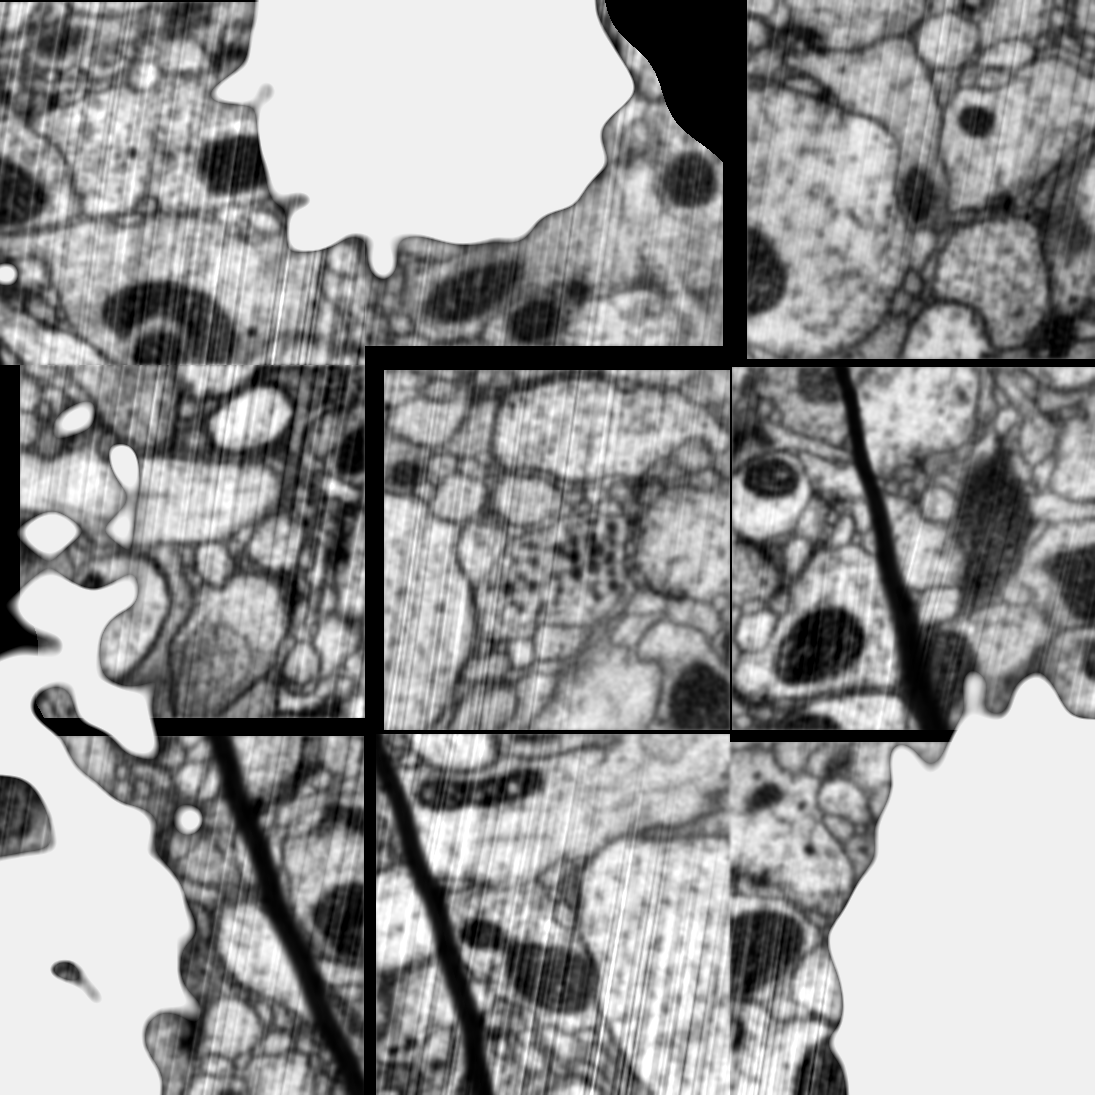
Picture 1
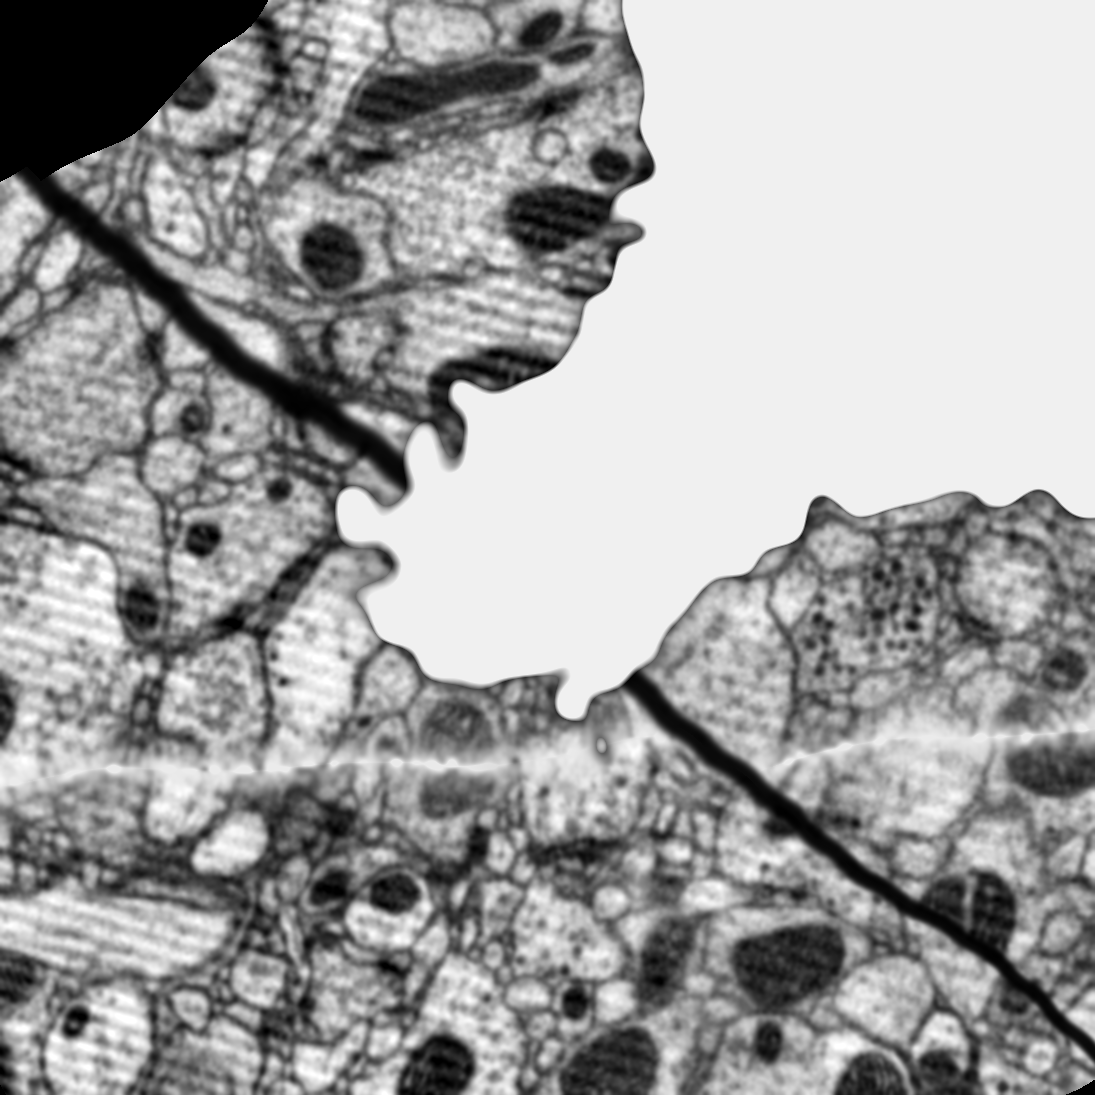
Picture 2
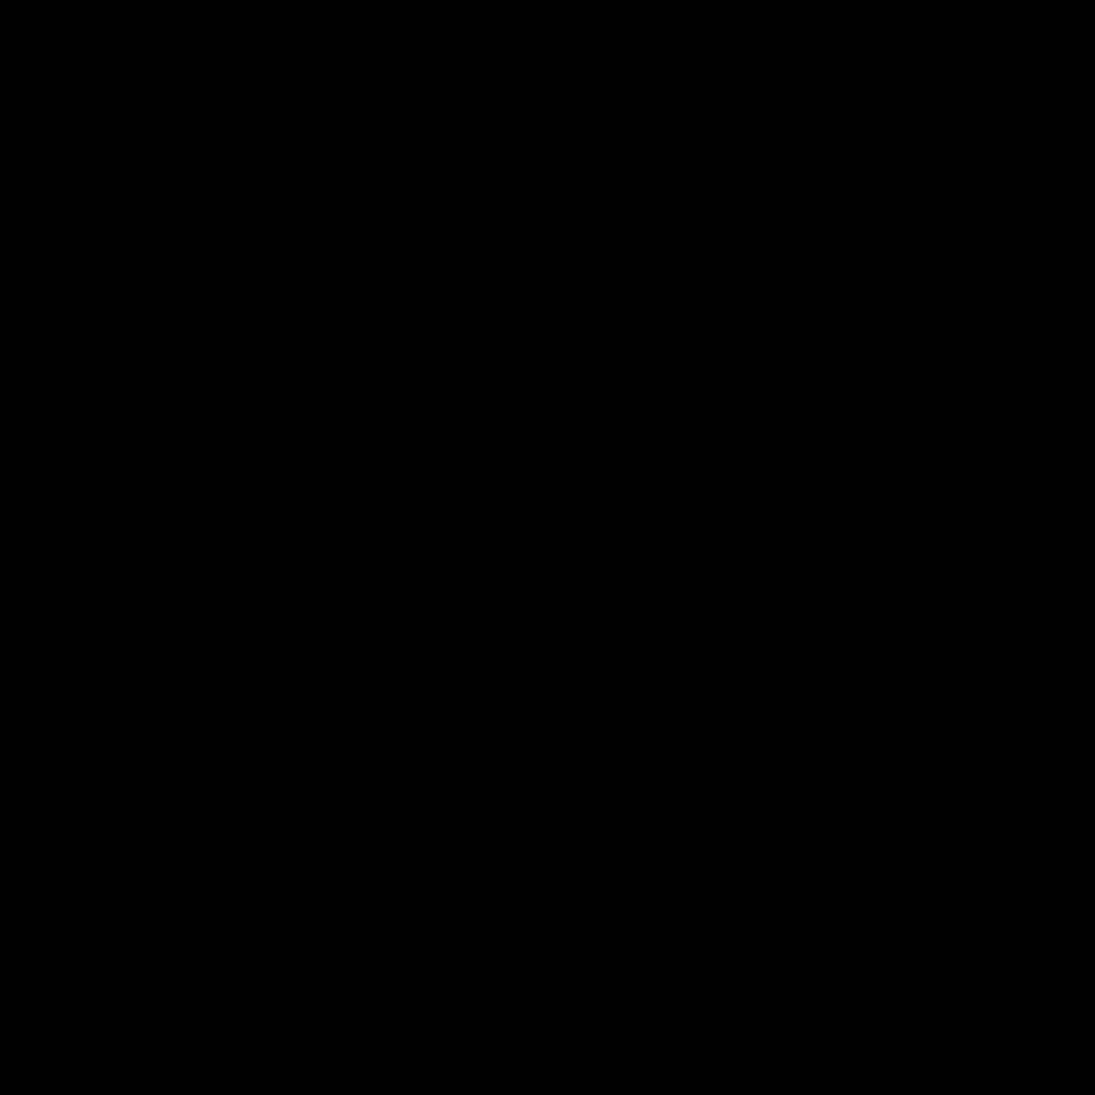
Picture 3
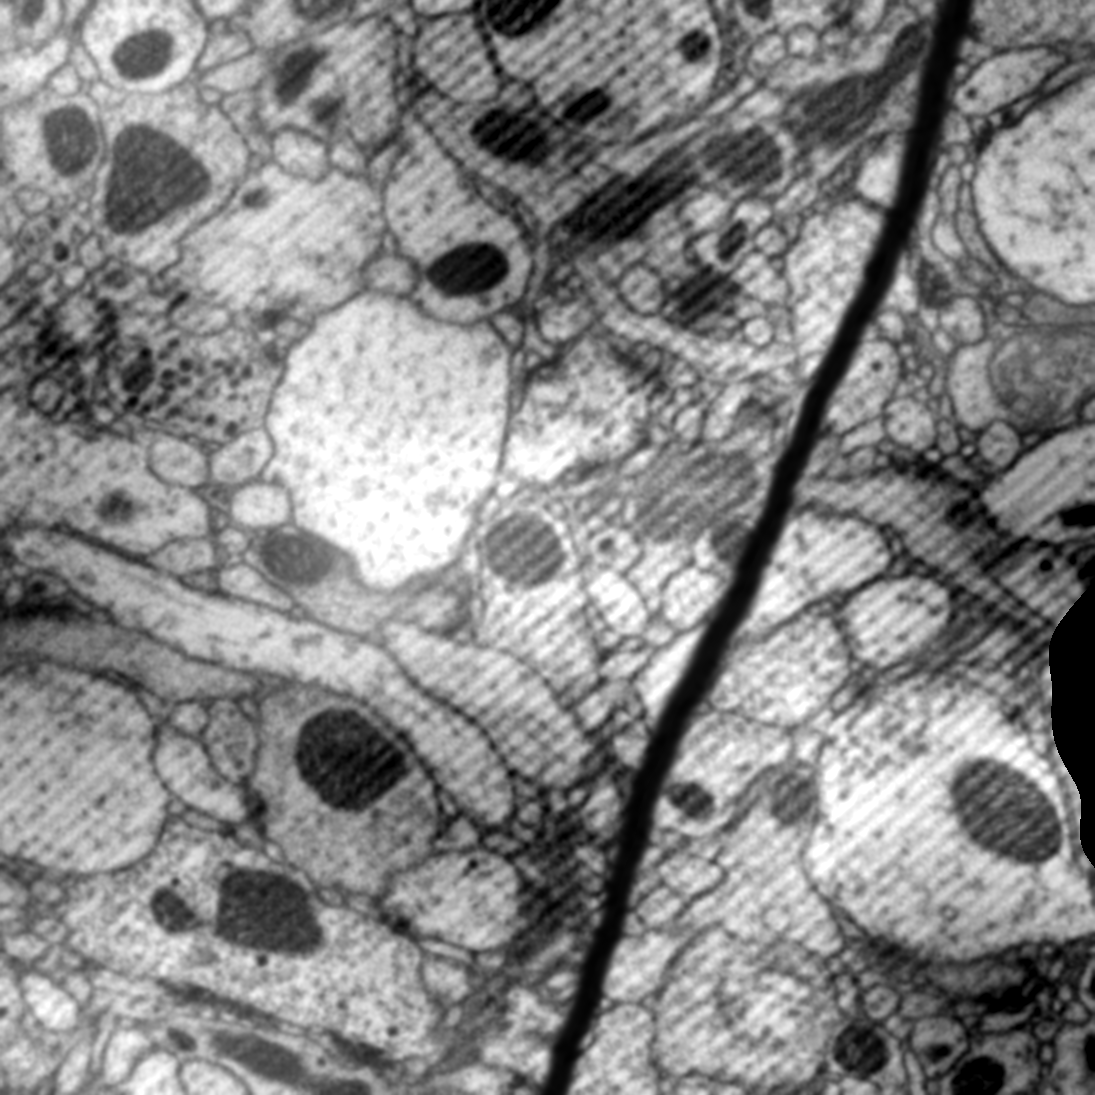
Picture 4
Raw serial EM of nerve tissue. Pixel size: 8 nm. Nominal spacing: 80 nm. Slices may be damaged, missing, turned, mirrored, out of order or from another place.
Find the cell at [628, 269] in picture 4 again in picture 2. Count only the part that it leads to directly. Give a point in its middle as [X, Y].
[610, 902]

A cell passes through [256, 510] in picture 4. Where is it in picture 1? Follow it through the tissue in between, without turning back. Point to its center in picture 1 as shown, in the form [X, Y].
[458, 497]

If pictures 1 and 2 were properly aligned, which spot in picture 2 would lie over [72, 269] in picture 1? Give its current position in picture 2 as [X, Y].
[402, 337]

